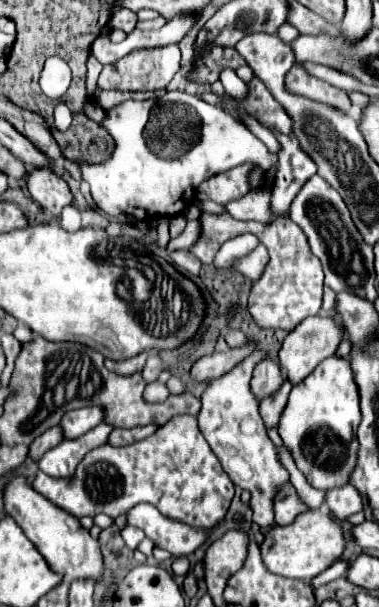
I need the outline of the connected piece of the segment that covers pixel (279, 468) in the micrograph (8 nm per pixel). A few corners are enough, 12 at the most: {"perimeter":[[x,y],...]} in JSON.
{"perimeter":[[246,356],[210,382],[198,412],[224,472],[252,494],[252,522],[274,524],[290,476],[250,392]]}

